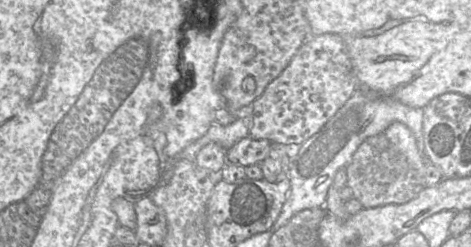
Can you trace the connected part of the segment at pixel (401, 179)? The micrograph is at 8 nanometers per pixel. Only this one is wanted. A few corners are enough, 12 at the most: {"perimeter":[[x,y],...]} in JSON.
{"perimeter":[[385,133],[346,166],[364,208],[403,204],[424,188]]}

